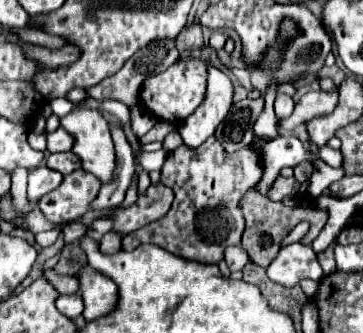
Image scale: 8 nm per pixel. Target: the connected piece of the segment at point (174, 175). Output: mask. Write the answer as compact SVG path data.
M210 136L200 148L190 150L186 146L176 148L168 154L162 166L162 184L174 190L174 204L160 220L138 228L136 232L122 238L124 252L138 248L140 244L156 244L170 254L180 258L196 260L202 264L218 264L224 258L226 246L240 244L244 230L244 216L238 208L240 198L250 190L262 176L260 152L248 146L240 152L228 154L220 142Z

